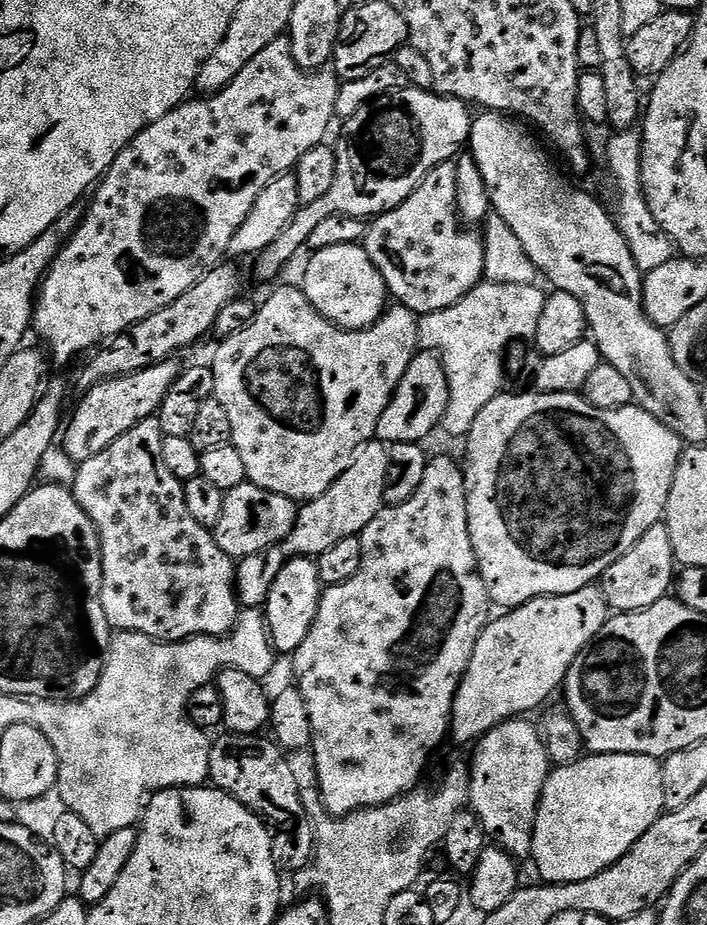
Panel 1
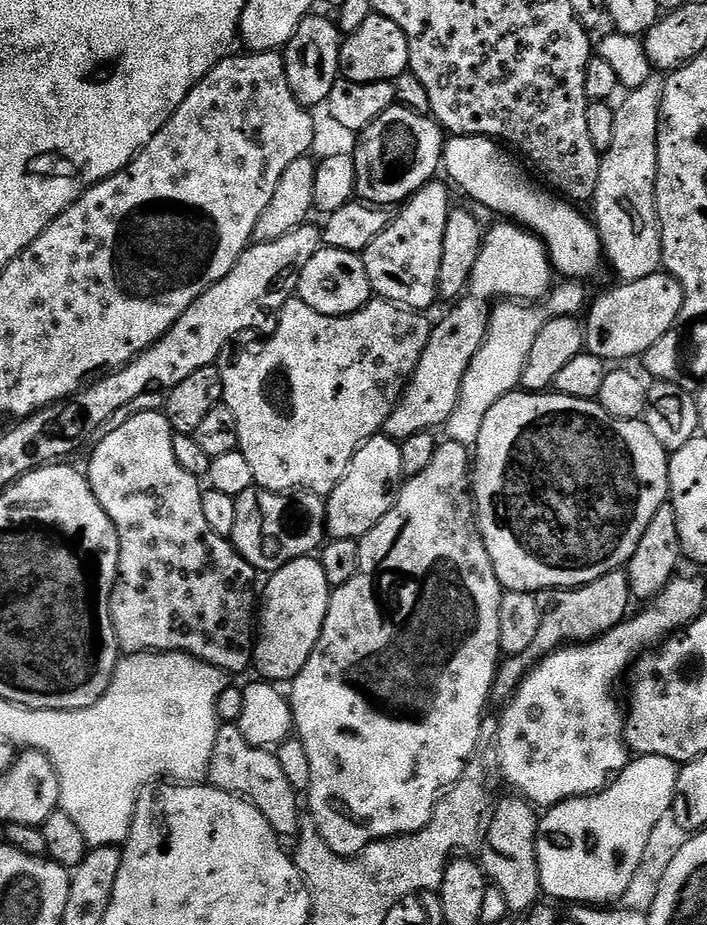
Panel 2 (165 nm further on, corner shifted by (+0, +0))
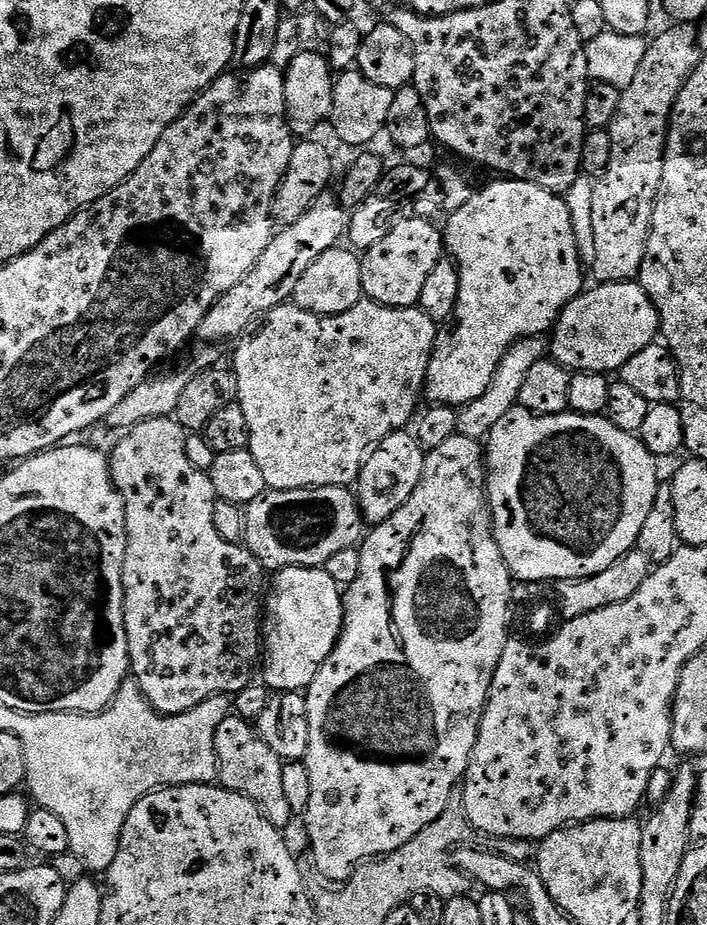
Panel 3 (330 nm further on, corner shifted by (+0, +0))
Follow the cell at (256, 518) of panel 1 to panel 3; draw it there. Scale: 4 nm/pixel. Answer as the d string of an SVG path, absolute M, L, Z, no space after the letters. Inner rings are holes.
M322 486L302 490L265 490L254 502L246 506L246 534L244 544L252 557L266 570L282 568L323 568L325 562L338 550L355 548L365 535L364 515L360 513L360 503L351 487Z

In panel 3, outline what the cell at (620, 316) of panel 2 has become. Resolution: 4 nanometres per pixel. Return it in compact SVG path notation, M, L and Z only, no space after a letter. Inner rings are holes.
M639 282L596 284L574 297L560 313L550 332L550 356L573 373L602 372L613 374L623 364L631 365L638 350L646 350L660 336L660 312Z

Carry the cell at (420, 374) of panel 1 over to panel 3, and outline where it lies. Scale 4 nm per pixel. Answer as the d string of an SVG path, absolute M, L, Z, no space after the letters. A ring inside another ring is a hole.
M496 178L493 184L488 184L485 188L477 187L473 191L470 202L462 206L457 212L451 213L447 217L448 225L443 225L442 235L444 238L444 247L447 255L451 257L456 265L460 281L458 282L458 302L452 315L452 319L447 326L441 327L436 334L436 345L430 358L430 366L426 374L424 383L424 396L432 404L447 404L449 408L461 409L464 405L482 398L486 394L486 386L490 386L490 378L494 378L494 370L502 362L502 358L510 350L510 346L517 340L527 336L545 335L555 325L560 318L560 313L564 307L569 304L574 297L585 291L584 276L586 280L585 265L580 263L578 254L578 242L574 238L574 222L570 222L570 210L568 209L567 199L563 195L546 190L542 186L534 186L534 182L525 180L514 180L511 178Z

